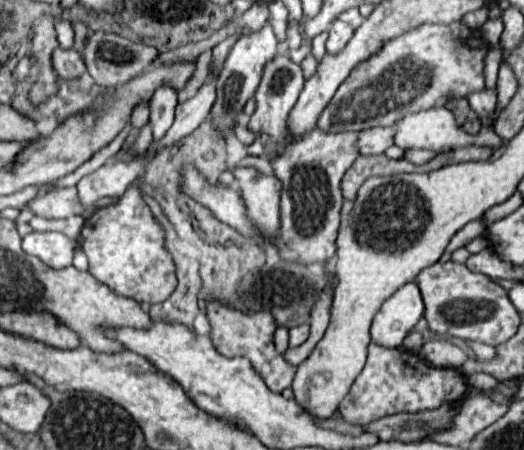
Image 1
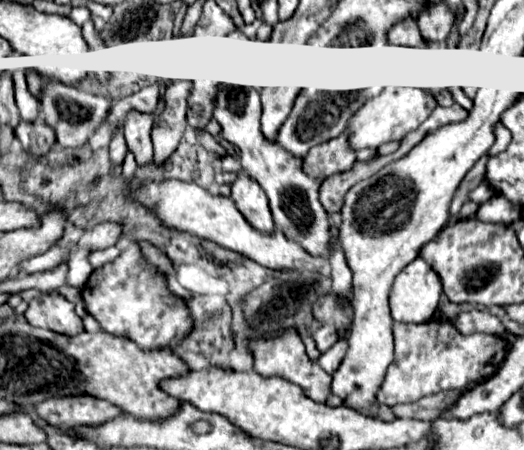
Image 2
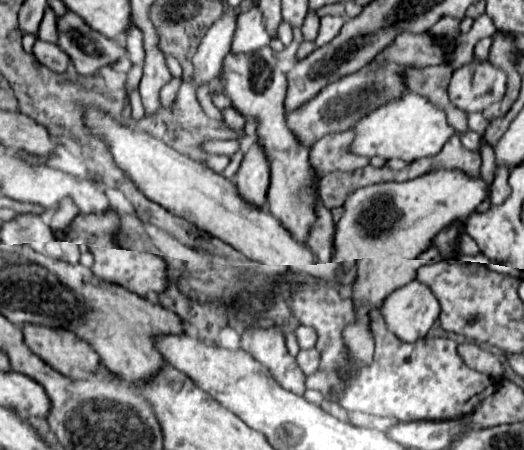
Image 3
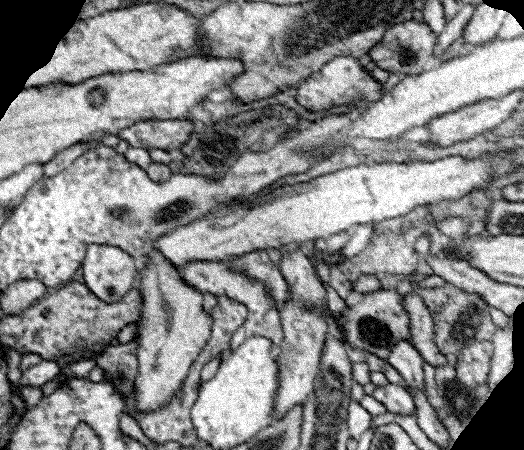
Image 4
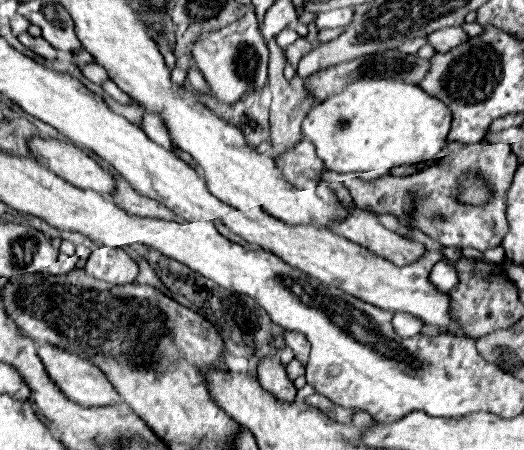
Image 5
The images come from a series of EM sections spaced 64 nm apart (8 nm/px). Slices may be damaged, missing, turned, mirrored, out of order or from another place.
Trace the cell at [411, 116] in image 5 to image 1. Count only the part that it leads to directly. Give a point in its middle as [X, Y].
[435, 129]

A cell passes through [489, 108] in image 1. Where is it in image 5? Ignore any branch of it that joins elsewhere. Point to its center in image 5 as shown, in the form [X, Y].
[489, 76]

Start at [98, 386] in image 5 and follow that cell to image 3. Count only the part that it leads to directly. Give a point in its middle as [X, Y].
[63, 349]

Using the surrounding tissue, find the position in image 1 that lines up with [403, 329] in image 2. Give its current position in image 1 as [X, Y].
[377, 345]

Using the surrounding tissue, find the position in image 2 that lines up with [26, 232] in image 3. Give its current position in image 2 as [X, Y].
[43, 305]

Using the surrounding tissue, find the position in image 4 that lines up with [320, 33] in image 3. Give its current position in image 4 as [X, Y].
[358, 406]

